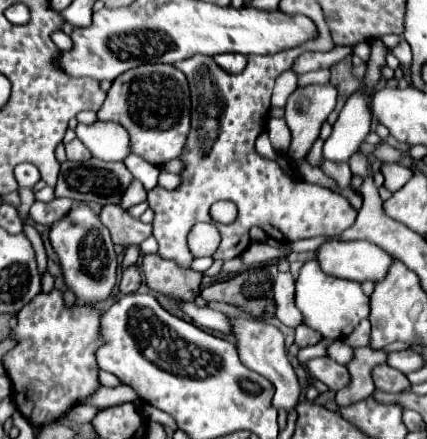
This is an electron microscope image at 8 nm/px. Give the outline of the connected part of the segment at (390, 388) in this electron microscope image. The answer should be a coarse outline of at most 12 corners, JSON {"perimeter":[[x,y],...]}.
{"perimeter":[[389,365],[375,367],[373,381],[387,393],[409,391],[407,375]]}

